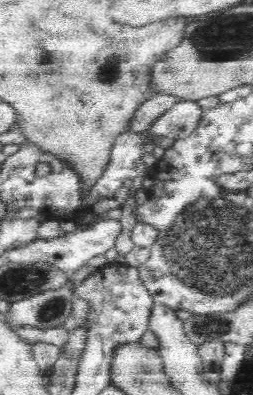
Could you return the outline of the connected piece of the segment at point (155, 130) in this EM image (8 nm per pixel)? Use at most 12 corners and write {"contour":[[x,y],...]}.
{"contour":[[178,101],[152,120],[157,137],[183,139],[197,127],[202,110]]}

